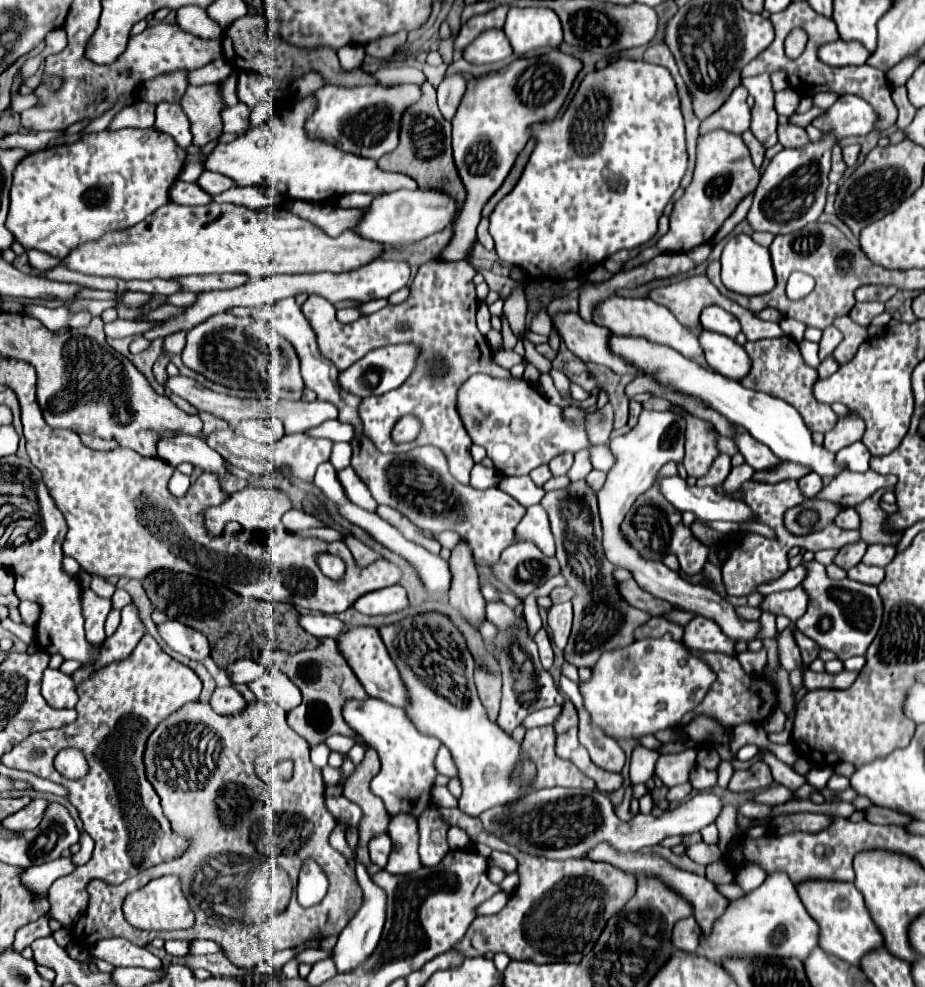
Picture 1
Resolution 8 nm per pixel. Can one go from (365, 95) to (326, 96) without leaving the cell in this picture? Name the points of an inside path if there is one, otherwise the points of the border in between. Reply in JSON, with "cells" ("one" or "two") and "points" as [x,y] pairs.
{"cells":"one","points":[[345,95]]}

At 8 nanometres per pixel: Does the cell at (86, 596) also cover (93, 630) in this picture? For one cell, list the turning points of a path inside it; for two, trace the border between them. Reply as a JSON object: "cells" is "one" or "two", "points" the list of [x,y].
{"cells":"one","points":[[100,624]]}

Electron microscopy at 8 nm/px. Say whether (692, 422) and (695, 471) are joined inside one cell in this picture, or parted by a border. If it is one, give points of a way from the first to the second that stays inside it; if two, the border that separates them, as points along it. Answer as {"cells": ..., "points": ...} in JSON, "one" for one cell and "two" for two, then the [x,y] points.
{"cells":"one","points":[[699,451],[695,466]]}

